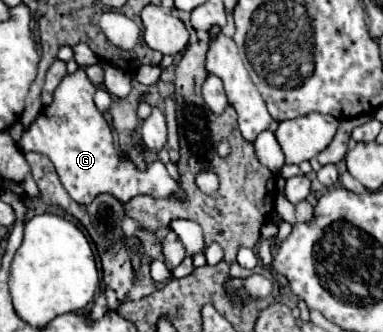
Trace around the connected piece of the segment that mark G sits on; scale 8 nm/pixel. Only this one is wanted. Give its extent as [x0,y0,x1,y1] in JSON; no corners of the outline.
[17,68,187,206]

